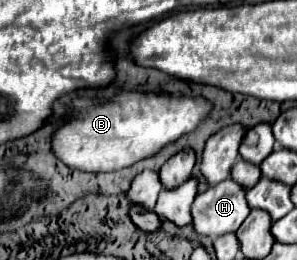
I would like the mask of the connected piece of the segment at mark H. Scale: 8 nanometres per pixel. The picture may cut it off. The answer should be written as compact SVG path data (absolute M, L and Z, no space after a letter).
M228 178L216 186L210 186L206 192L198 194L192 206L196 232L208 236L236 232L250 214L246 190L248 188Z

